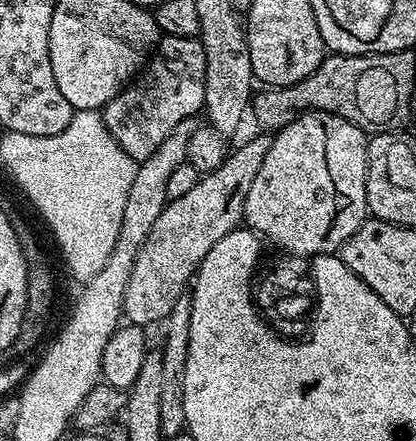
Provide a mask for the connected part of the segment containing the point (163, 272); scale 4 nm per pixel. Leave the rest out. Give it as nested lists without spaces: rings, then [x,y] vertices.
[[[260,135],[264,136],[256,136],[253,140],[238,145],[233,152],[231,149],[225,155],[222,166],[218,166],[218,170],[201,175],[188,193],[182,194],[182,198],[169,200],[162,214],[158,214],[158,222],[154,222],[154,230],[150,230],[150,238],[146,238],[134,262],[130,280],[126,282],[122,316],[127,323],[149,326],[148,324],[159,325],[167,320],[170,310],[174,310],[174,302],[178,302],[178,298],[189,291],[196,269],[206,258],[206,254],[210,254],[214,242],[218,242],[235,228],[241,227],[246,194],[250,194],[250,182],[254,182],[254,177],[262,166],[262,158],[266,158],[266,150],[270,150],[272,145],[271,135]]]

